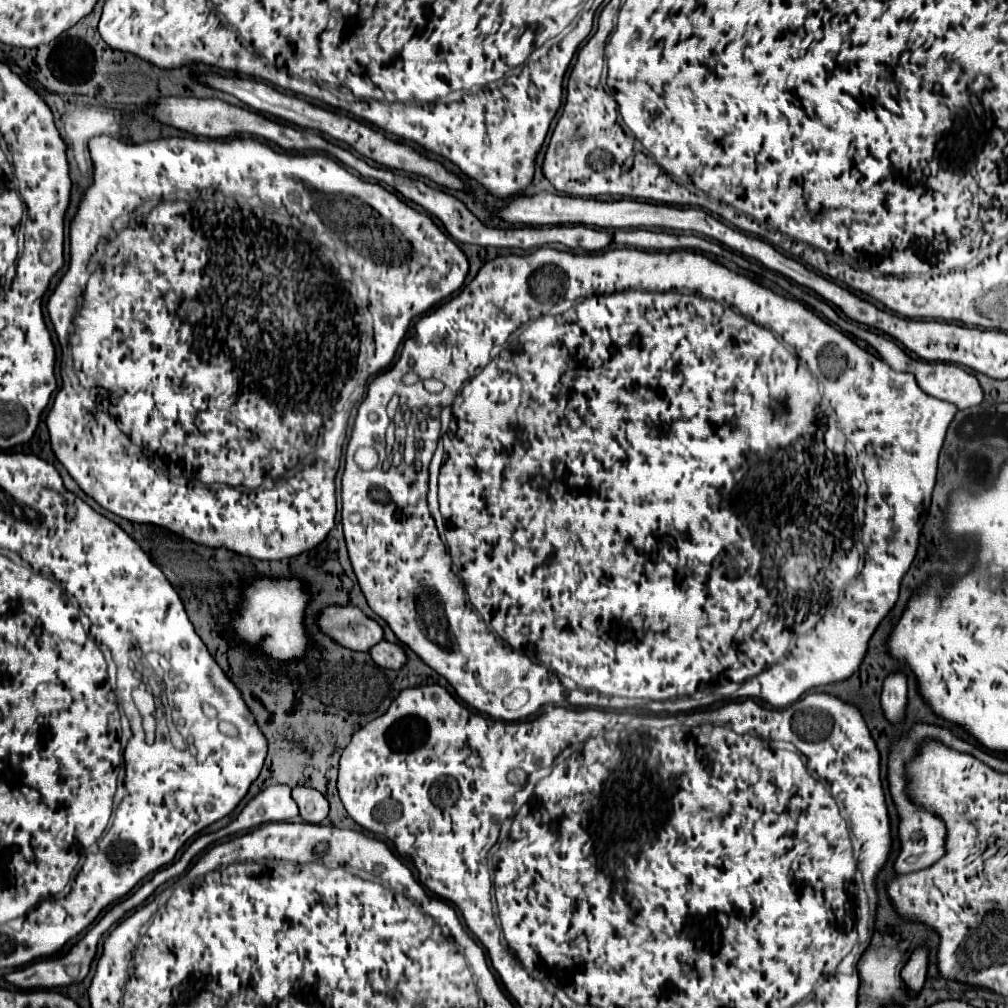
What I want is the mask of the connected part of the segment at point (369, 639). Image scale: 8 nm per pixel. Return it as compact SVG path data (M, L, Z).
M352 605L326 607L318 613L316 625L332 641L338 641L352 651L368 651L384 639L382 627Z

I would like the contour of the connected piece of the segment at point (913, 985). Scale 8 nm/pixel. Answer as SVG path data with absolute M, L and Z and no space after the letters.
M916 949L914 955L910 957L908 965L902 971L902 979L906 983L908 995L916 997L926 981L926 967L928 967L928 951L926 949Z

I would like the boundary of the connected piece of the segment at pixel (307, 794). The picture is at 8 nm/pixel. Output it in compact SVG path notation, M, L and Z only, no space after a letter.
M294 787L292 799L300 809L300 817L308 823L322 823L328 815L328 801L312 787Z

